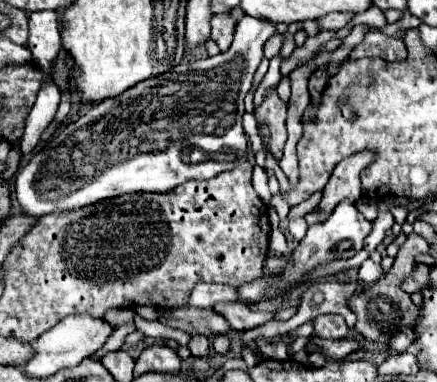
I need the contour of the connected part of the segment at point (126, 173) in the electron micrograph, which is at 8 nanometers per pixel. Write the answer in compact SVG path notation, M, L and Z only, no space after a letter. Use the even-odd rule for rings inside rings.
M244 16L238 26L236 26L236 34L234 34L234 42L232 46L218 54L218 56L212 56L212 58L206 58L206 60L194 60L194 62L180 62L178 66L170 68L168 72L160 74L160 76L154 76L154 78L148 78L148 80L142 80L140 84L134 84L132 88L128 88L126 92L114 96L114 98L108 98L108 100L102 100L102 104L94 104L82 118L78 118L76 122L60 128L56 136L52 136L48 140L48 144L18 172L16 176L16 198L22 206L22 210L26 214L34 214L34 216L44 216L44 214L50 214L50 212L56 212L56 210L74 210L74 208L82 208L82 206L88 206L88 204L94 204L94 202L100 202L104 198L114 198L114 196L120 196L120 194L128 194L128 192L170 192L174 190L176 186L184 184L186 180L210 180L222 172L228 172L236 166L240 166L246 158L248 158L248 138L244 134L244 128L242 128L242 116L244 116L244 96L248 94L250 86L252 86L252 78L264 58L262 54L262 46L264 42L274 36L274 24L268 22L268 20L258 20L258 18L250 18L250 16ZM226 150L226 160L218 160L218 154Z

